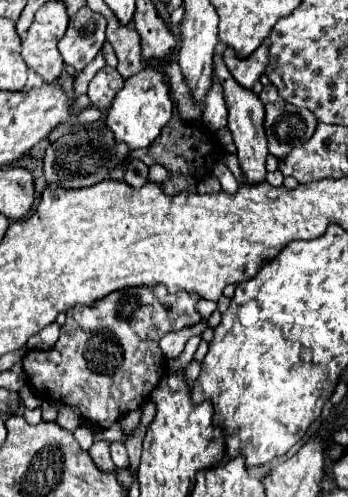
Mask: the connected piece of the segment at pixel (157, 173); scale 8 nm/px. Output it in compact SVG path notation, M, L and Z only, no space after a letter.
M162 164L150 166L150 176L148 176L150 182L162 182L162 180L168 180L168 178L170 178L170 170L166 166L162 166Z

